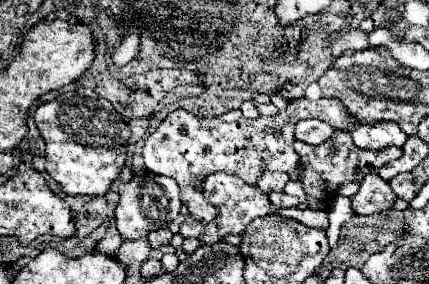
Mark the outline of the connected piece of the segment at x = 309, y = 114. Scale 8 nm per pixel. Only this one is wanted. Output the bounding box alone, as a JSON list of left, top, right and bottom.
[144,98,408,222]

